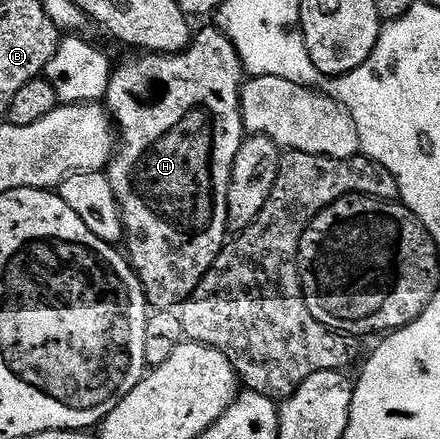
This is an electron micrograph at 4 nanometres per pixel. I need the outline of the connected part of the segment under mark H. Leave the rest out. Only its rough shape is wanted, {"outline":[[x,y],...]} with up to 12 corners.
{"outline":[[215,26],[130,55],[104,172],[155,310],[228,240],[244,70]]}

